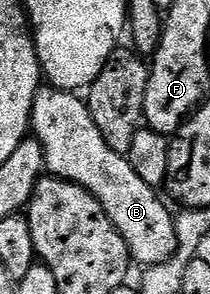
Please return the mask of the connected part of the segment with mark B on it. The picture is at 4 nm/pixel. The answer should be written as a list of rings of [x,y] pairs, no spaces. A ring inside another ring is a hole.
[[[40,88],[35,96],[33,111],[31,112],[31,129],[34,140],[41,143],[43,148],[43,164],[46,172],[52,177],[59,177],[62,181],[68,181],[74,185],[85,187],[105,207],[105,215],[117,227],[121,239],[125,239],[127,249],[131,253],[132,262],[136,266],[148,267],[159,263],[165,263],[178,251],[178,237],[175,230],[176,218],[167,210],[168,202],[162,196],[158,197],[157,189],[145,183],[137,172],[133,171],[128,158],[122,153],[113,151],[109,143],[101,136],[101,130],[97,123],[93,123],[93,115],[89,115],[86,100],[82,96],[66,89]]]

